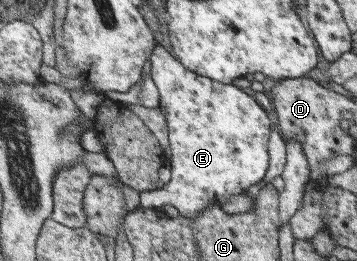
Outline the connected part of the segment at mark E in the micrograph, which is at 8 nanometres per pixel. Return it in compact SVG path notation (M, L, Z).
M158 45L151 60L156 95L168 130L170 181L154 192L141 192L141 206L161 209L169 204L182 217L206 210L228 196L244 194L267 170L269 118L257 102L237 90L186 69L165 47Z

